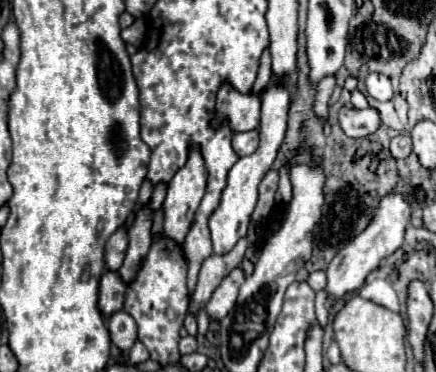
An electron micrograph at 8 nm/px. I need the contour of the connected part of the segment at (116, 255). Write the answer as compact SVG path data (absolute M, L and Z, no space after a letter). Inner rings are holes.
M119 228L107 240L107 246L105 246L105 268L111 270L111 272L117 272L121 268L121 264L123 264L125 252L127 252L127 232L125 232L125 228Z

